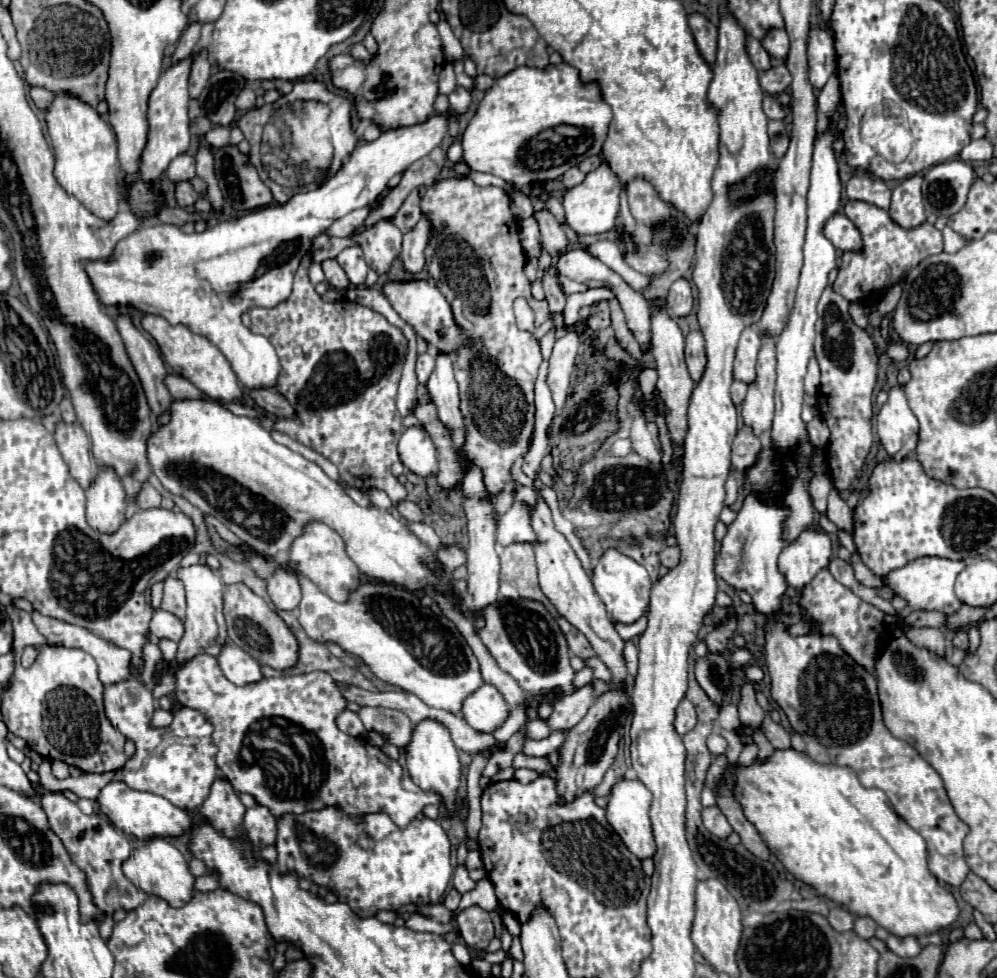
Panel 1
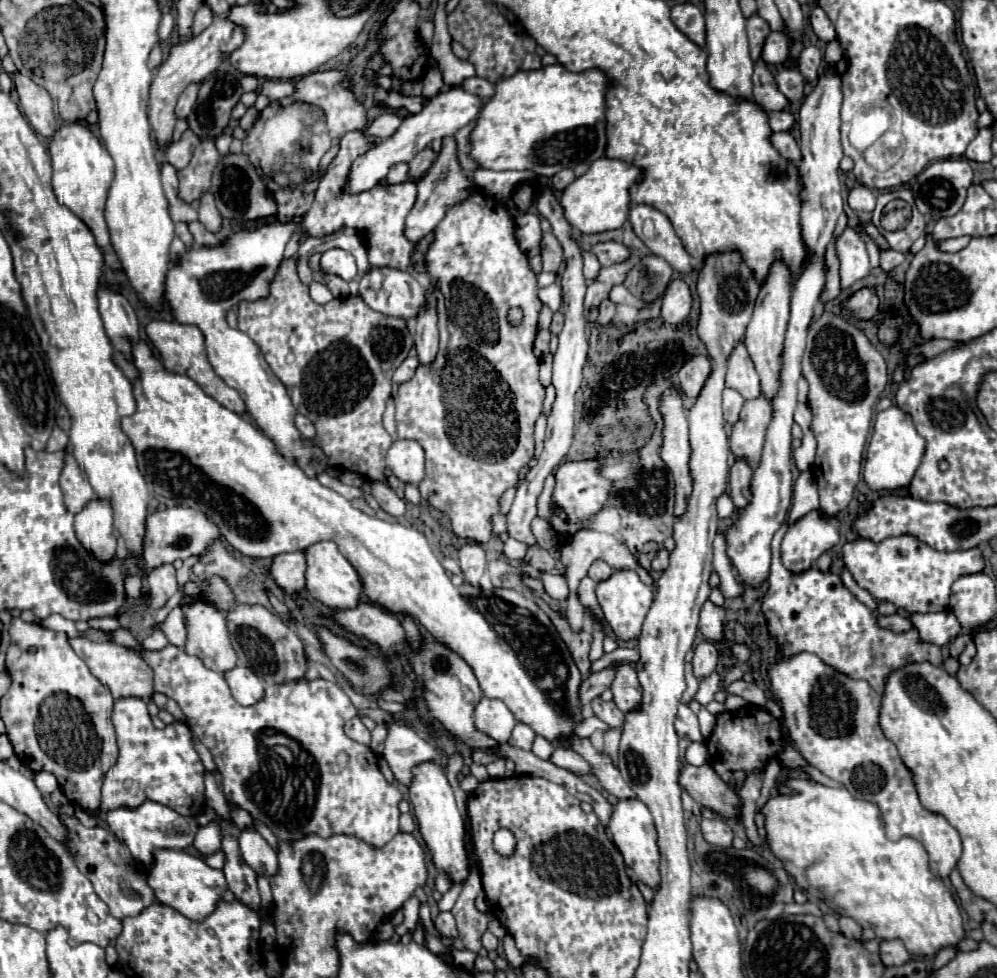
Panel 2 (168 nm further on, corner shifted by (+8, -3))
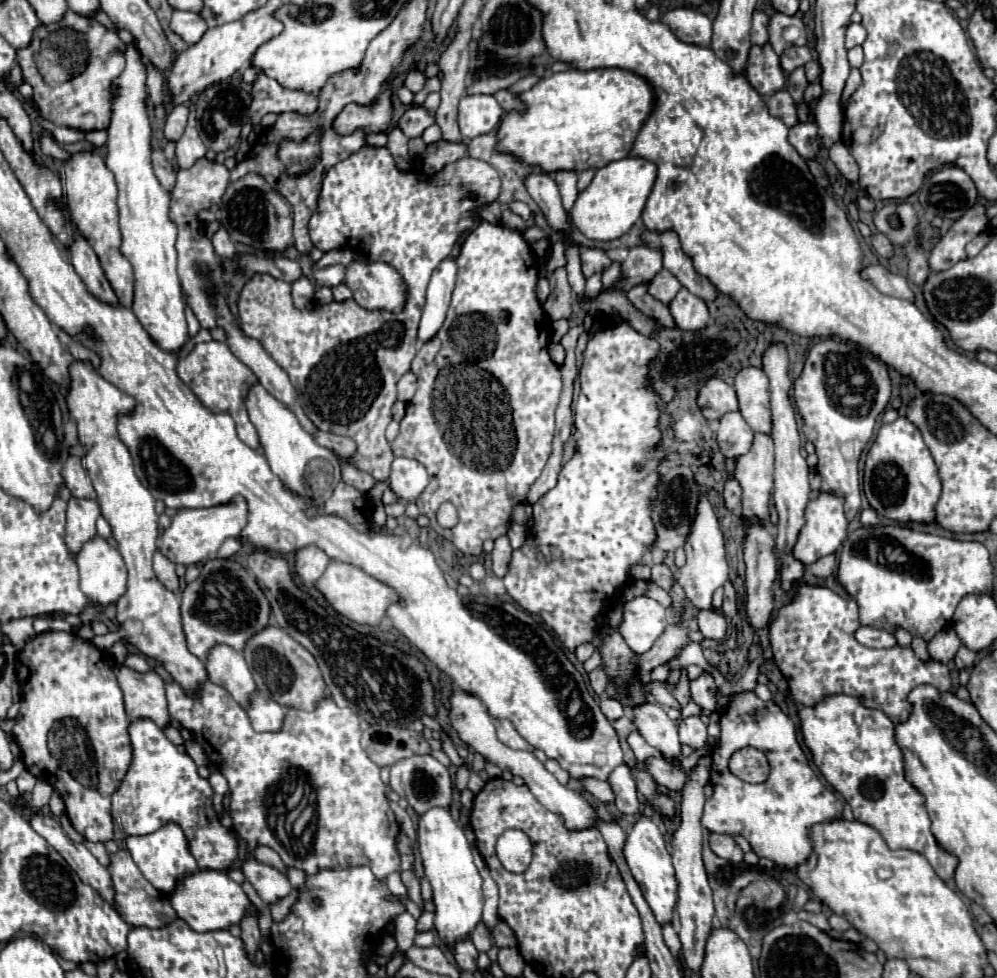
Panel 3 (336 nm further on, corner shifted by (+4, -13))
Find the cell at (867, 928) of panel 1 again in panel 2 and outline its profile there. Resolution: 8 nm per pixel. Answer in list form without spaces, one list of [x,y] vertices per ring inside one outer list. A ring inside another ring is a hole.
[[[840,915],[838,921],[840,921],[840,933],[842,933],[842,935],[846,935],[846,937],[850,937],[850,939],[860,939],[860,937],[862,937],[862,927],[860,927],[854,919]]]

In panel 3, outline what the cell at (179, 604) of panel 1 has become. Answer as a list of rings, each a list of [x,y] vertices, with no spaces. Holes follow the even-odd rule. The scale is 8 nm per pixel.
[[[156,551],[154,555],[154,573],[158,577],[158,581],[172,593],[180,595],[180,583],[178,583],[178,575],[174,571],[174,563],[168,561],[160,551]]]

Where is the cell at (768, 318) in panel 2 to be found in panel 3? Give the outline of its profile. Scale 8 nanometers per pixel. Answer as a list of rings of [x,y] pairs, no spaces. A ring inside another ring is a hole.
[[[774,341],[762,355],[762,371],[768,377],[768,389],[770,389],[770,411],[772,411],[772,439],[774,439],[774,457],[776,457],[776,473],[774,473],[774,503],[778,511],[778,527],[776,527],[776,547],[780,551],[780,559],[784,561],[780,573],[782,573],[782,587],[792,589],[802,575],[804,565],[792,557],[792,547],[798,539],[798,533],[804,525],[804,509],[810,501],[812,489],[808,483],[808,465],[806,459],[800,455],[800,431],[796,425],[796,411],[792,405],[792,381],[788,375],[788,347],[782,341]]]

